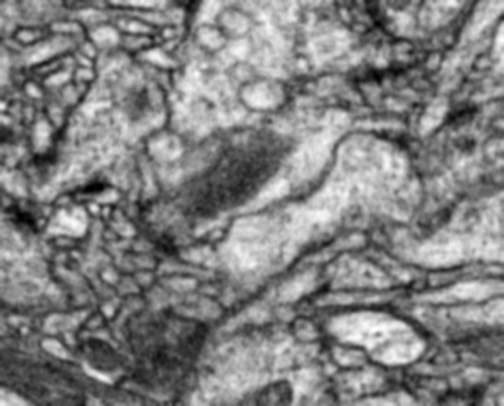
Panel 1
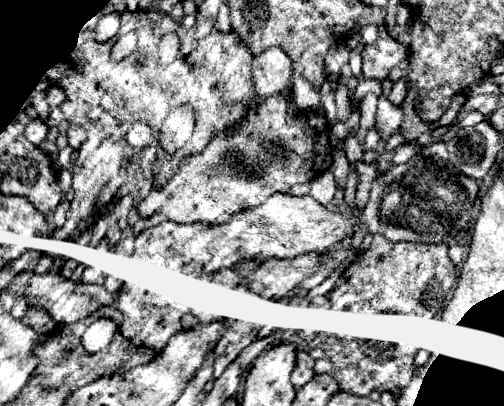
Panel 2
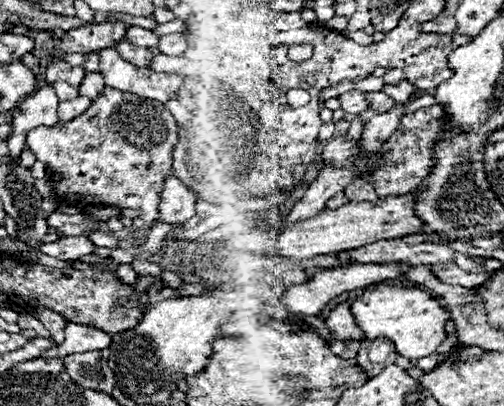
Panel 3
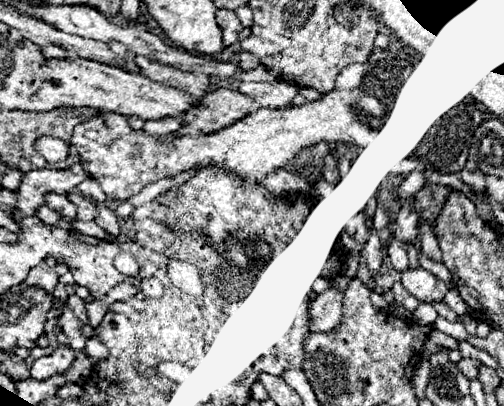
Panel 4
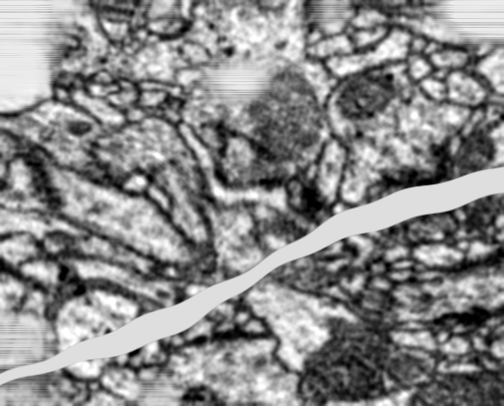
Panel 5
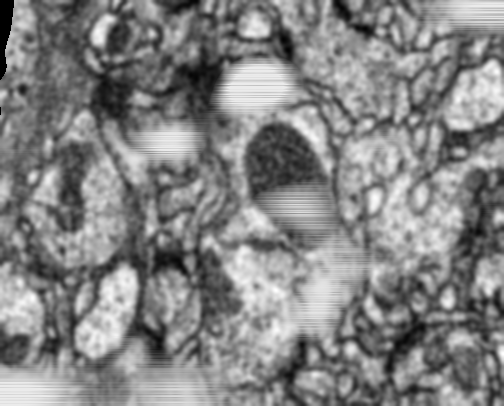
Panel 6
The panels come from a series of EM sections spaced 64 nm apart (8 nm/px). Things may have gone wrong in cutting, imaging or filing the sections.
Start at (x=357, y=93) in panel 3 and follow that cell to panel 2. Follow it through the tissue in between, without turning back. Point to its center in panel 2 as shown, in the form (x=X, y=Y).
(x=122, y=208)

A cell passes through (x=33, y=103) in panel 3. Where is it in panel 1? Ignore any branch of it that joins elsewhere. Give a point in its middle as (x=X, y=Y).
(x=56, y=80)

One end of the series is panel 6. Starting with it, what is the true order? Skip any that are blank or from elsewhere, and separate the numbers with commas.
6, 1, 2, 4, 5, 3

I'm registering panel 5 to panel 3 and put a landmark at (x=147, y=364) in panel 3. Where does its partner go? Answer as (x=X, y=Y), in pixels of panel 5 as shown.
(x=346, y=358)

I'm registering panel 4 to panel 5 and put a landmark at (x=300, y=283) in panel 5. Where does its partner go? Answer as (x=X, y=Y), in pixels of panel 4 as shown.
(x=337, y=149)

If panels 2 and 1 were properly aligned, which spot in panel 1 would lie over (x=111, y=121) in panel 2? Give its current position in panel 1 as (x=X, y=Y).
(x=307, y=35)

